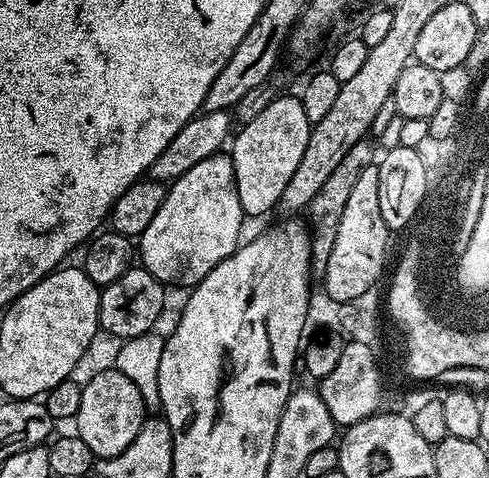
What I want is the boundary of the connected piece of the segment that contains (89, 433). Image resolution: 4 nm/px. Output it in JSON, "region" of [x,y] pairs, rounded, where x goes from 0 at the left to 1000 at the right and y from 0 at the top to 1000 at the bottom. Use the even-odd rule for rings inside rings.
{"region":[[[237,774],[209,778],[168,805],[155,906],[200,960],[227,960],[254,948],[254,939],[262,939],[262,931],[278,923],[301,874],[303,862],[286,831],[286,814],[278,814],[278,805],[270,805],[270,797],[254,789],[254,780]]]}

